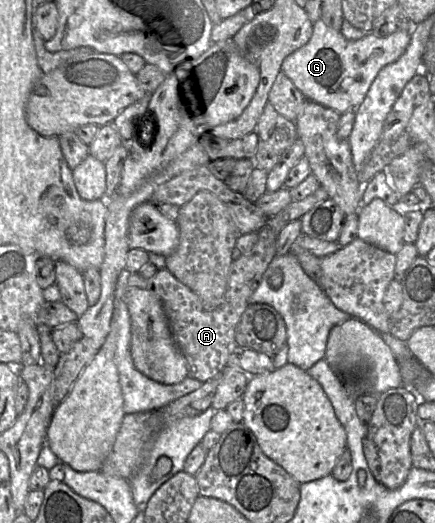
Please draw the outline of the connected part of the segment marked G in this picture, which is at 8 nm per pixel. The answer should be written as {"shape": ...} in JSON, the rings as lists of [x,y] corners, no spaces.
{"shape":[[[319,19],[313,23],[313,31],[309,41],[283,60],[281,71],[292,80],[306,99],[343,114],[359,107],[378,72],[384,66],[398,60],[407,49],[410,40],[410,31],[396,31],[386,36],[369,31],[359,40],[347,40],[340,31],[328,27],[322,19]]]}

